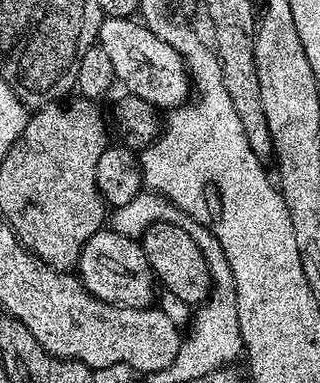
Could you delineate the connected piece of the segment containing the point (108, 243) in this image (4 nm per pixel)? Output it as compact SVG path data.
M102 228L99 233L92 235L92 239L88 239L88 243L84 243L82 254L78 257L76 273L83 287L93 297L109 305L126 305L130 309L145 309L155 304L156 288L154 289L154 285L156 286L156 278L150 269L141 244L133 237L125 237L120 233L115 233L113 228Z

